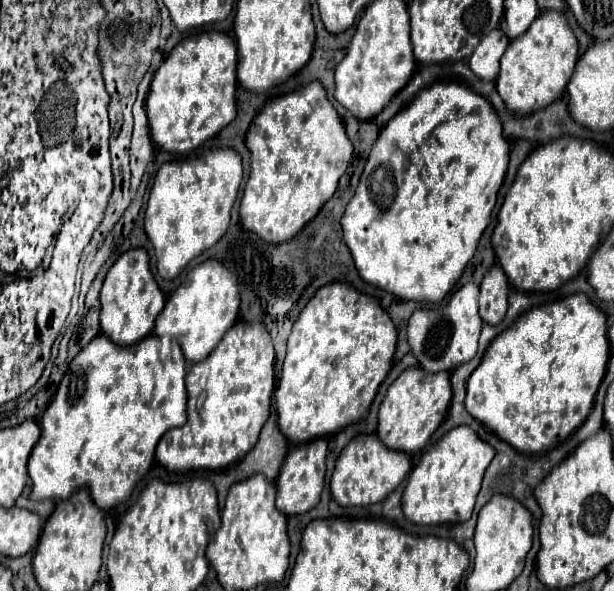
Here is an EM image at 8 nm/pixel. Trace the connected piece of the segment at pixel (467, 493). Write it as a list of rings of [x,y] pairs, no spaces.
[[[460,425],[448,431],[436,445],[432,445],[412,469],[402,495],[402,511],[408,521],[418,525],[434,523],[464,523],[474,511],[476,495],[486,467],[494,457],[494,447],[484,443],[472,427]]]

